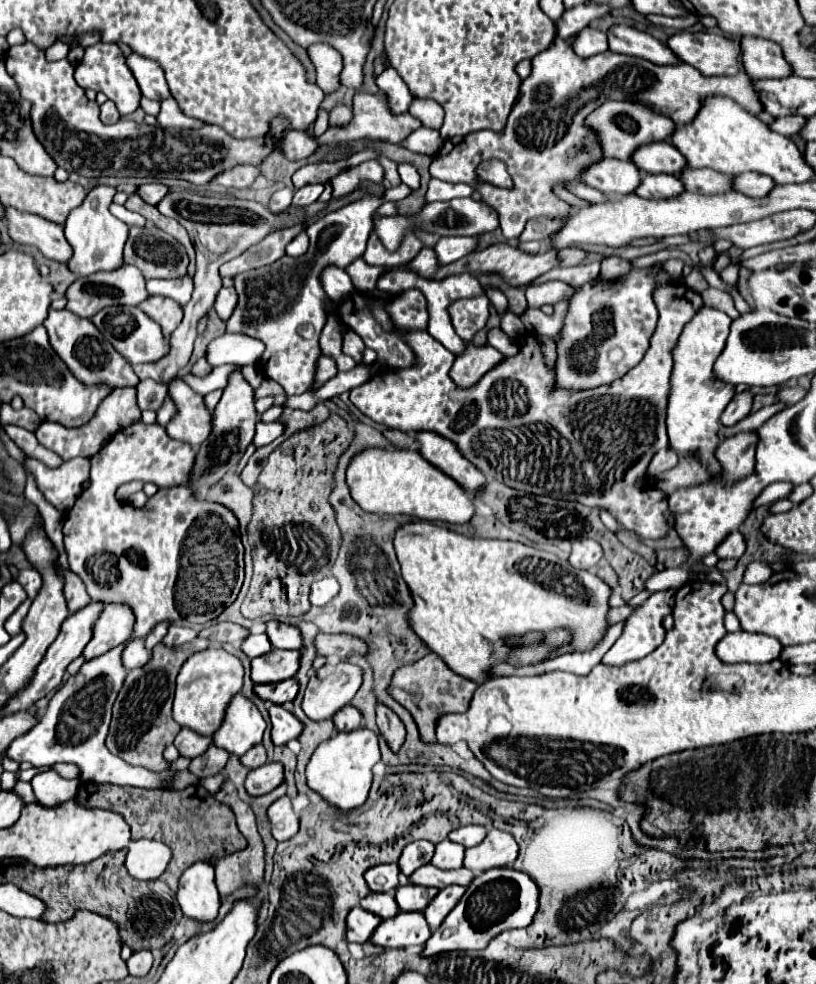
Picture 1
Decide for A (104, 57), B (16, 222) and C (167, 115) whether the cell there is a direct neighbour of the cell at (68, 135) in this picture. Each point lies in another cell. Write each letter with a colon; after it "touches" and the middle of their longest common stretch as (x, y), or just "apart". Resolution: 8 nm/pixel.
A: touches (76, 80)
B: apart
C: touches (179, 127)

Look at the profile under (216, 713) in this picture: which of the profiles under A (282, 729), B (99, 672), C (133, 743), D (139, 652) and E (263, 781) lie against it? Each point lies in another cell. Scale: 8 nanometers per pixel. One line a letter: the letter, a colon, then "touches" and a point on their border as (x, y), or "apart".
A: apart
B: apart
C: touches (175, 687)
D: apart
E: apart

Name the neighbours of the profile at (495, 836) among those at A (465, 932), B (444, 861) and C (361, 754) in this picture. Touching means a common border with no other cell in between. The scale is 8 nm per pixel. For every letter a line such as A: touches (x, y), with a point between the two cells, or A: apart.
A: touches (490, 869)
B: touches (463, 857)
C: apart

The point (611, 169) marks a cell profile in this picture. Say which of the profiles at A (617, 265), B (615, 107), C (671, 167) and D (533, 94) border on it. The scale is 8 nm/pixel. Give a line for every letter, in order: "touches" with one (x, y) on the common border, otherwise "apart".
A: apart
B: touches (616, 158)
C: touches (636, 165)
D: touches (587, 165)

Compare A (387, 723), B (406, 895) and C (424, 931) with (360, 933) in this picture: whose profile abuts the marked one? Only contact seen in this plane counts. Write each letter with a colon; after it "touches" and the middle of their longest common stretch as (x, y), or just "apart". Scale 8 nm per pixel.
A: apart
B: apart
C: touches (374, 931)

